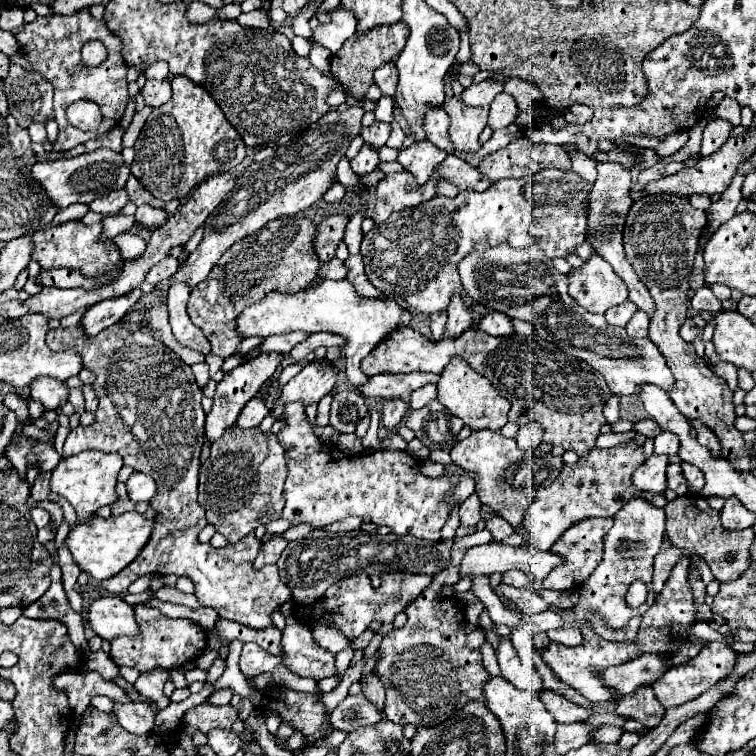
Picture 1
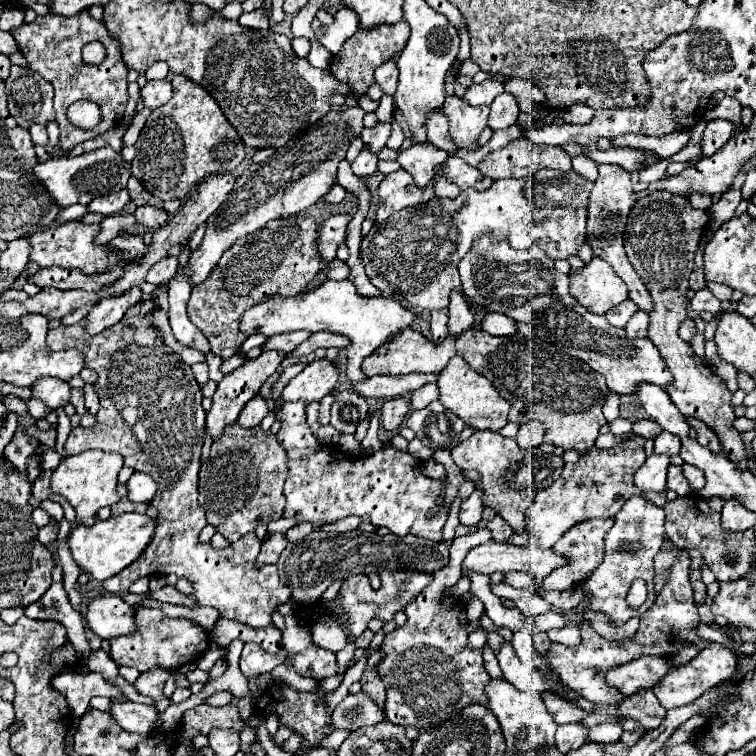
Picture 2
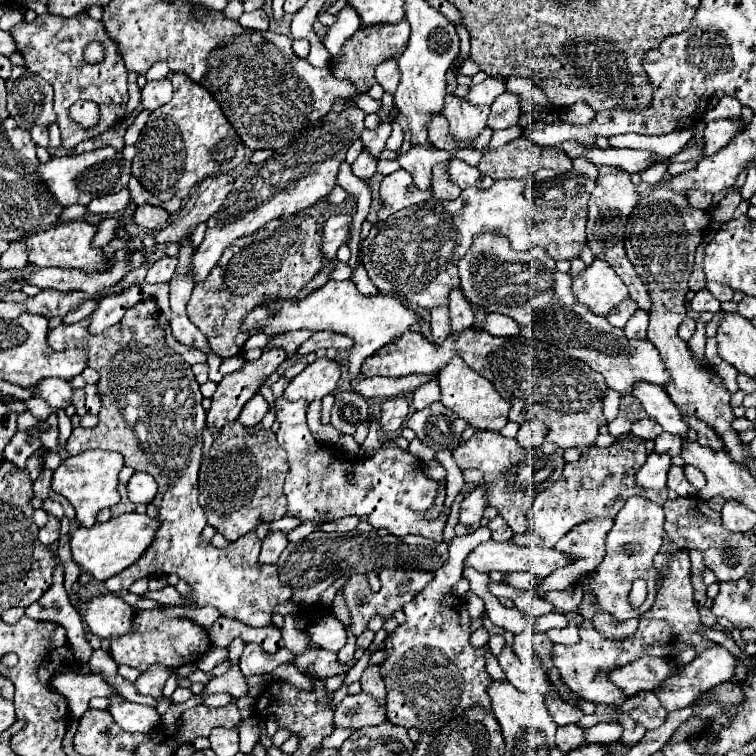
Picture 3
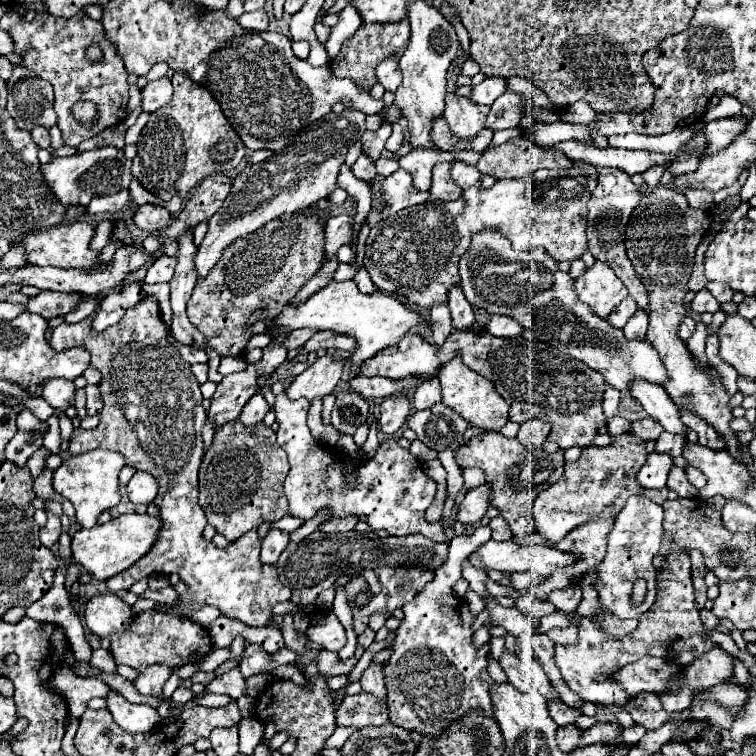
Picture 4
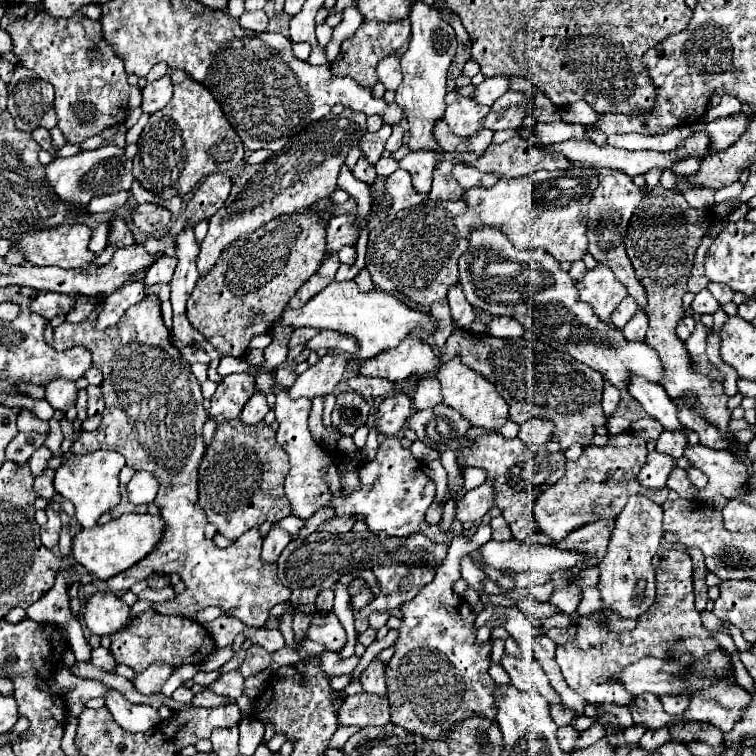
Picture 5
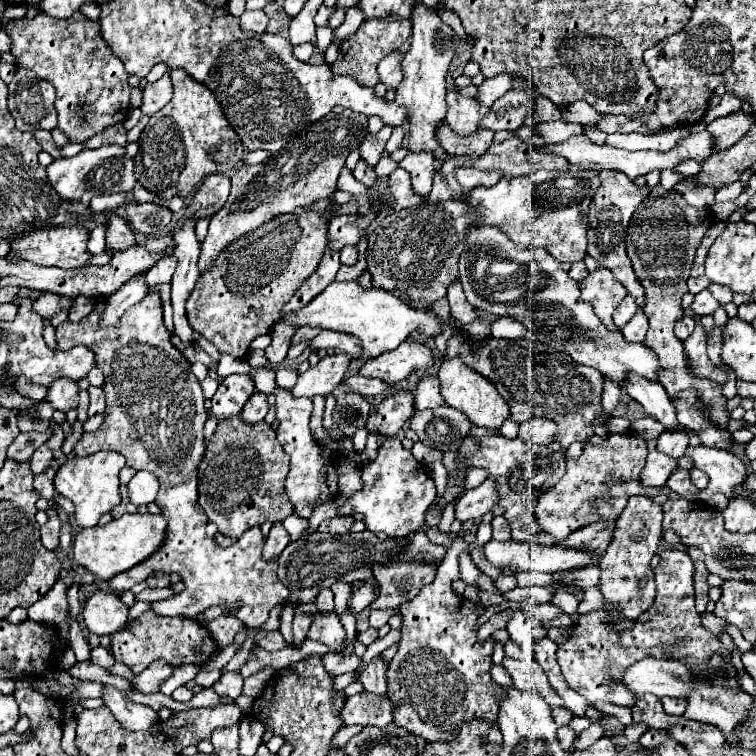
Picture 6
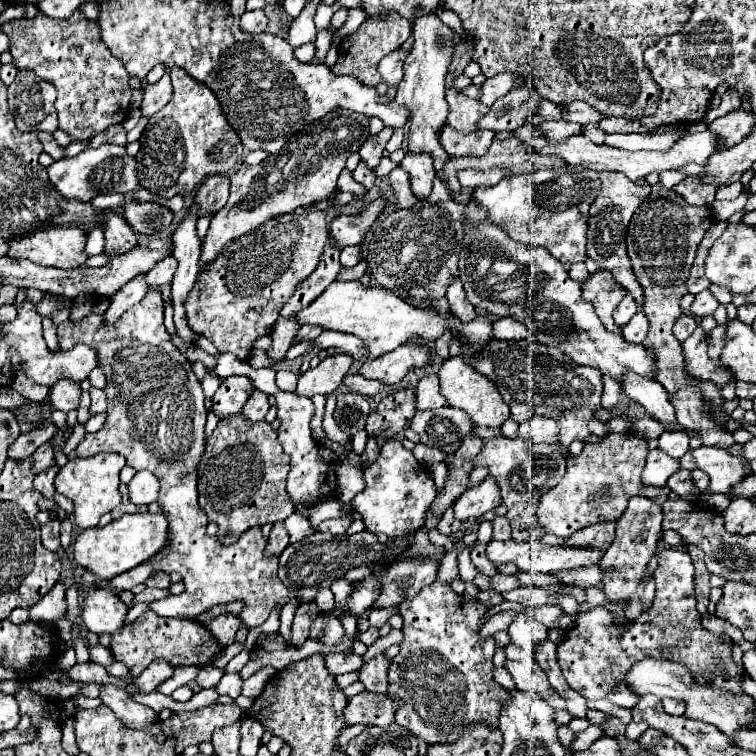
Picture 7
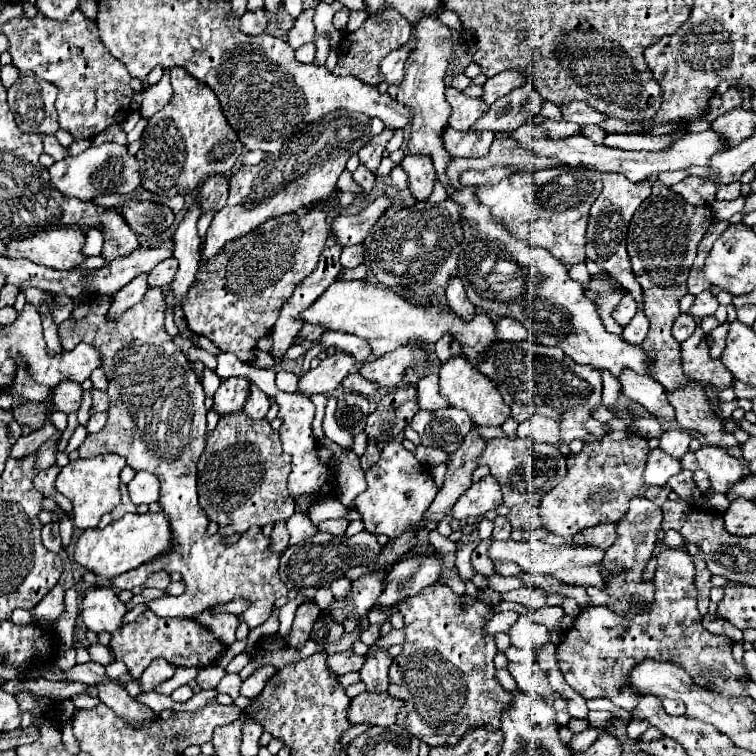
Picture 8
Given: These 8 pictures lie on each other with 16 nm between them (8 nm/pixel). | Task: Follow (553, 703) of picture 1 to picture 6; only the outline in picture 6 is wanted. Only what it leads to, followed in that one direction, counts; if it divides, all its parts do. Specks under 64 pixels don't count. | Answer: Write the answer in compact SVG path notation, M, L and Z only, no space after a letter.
M552 708L552 716L554 716L558 726L566 726L574 718L574 714L568 708Z

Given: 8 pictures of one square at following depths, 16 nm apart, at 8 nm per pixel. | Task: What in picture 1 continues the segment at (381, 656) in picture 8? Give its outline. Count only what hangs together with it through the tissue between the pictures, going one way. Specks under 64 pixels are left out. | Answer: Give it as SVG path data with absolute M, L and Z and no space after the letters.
M366 674L362 680L362 694L368 698L370 704L374 704L378 710L384 708L384 686L378 678L374 678L374 674Z

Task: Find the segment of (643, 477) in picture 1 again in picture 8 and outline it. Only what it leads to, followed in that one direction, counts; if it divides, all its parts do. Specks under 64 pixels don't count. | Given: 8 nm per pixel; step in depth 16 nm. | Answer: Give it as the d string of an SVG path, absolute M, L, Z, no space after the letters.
M656 448L648 454L648 462L646 462L646 470L644 470L644 482L654 484L654 486L664 486L668 482L668 478L678 474L680 470L682 470L680 460L668 456L660 448Z

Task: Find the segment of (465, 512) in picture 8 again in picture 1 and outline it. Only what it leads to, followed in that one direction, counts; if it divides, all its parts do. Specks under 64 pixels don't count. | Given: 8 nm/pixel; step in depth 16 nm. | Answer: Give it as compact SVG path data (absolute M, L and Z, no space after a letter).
M472 494L464 504L460 504L460 526L472 528L480 522L480 500L476 494Z

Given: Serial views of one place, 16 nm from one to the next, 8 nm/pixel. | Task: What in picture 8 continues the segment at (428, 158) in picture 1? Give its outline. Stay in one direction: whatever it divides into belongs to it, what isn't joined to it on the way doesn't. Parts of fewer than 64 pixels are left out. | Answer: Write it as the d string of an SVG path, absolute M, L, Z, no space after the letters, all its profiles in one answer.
M406 156L400 166L406 170L408 174L408 184L412 194L418 200L426 200L432 192L434 180L436 180L436 172L432 168L432 160L428 160L428 156Z

